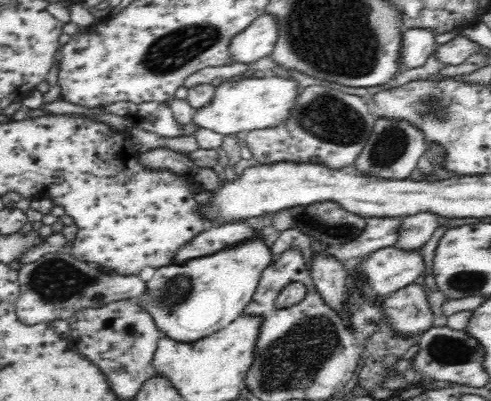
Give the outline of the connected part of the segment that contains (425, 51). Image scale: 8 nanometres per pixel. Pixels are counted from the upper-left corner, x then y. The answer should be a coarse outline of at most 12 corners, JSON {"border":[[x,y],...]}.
{"border":[[430,28],[403,29],[400,70],[423,66],[437,46]]}

